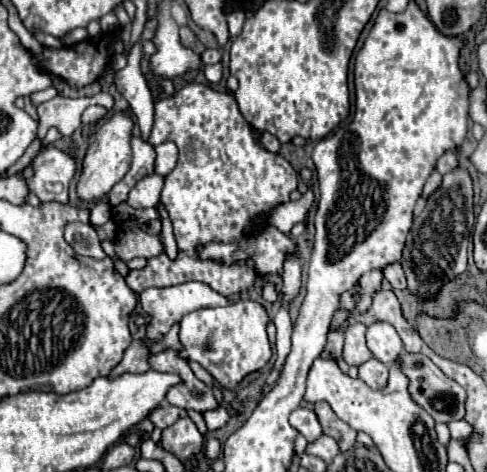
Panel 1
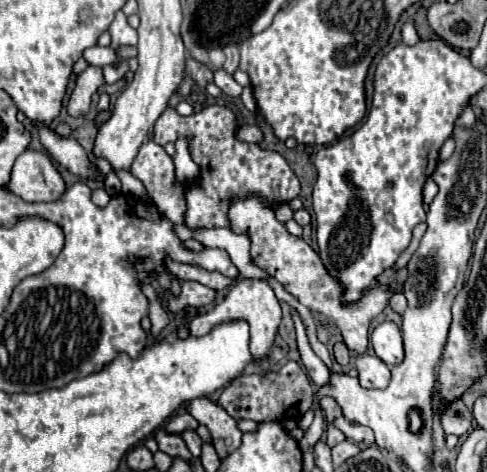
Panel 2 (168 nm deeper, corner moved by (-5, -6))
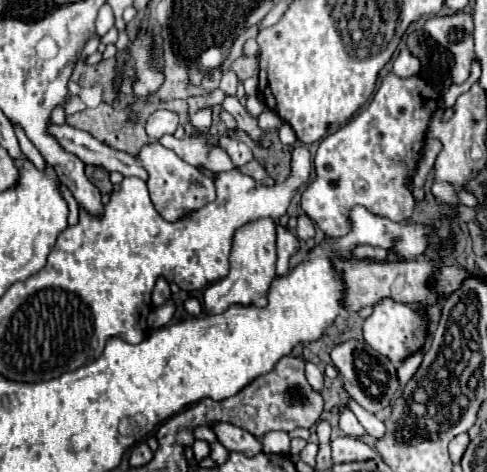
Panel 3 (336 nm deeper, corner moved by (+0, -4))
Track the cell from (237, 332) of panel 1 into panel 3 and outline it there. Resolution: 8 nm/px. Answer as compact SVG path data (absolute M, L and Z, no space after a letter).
M260 218L256 222L248 222L238 228L234 234L232 254L230 254L230 274L214 284L210 284L204 292L204 312L222 314L232 304L242 306L266 306L270 282L274 280L276 268L276 224L272 218Z

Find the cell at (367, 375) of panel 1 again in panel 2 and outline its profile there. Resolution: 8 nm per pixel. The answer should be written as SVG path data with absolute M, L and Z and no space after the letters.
M357 354L355 368L359 372L359 384L363 388L387 388L391 380L389 366L371 354Z

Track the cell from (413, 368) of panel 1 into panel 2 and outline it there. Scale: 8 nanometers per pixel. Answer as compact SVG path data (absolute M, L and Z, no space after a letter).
M457 400L455 404L449 404L441 412L441 426L445 434L455 434L455 436L465 436L471 428L471 412L463 404L463 400Z

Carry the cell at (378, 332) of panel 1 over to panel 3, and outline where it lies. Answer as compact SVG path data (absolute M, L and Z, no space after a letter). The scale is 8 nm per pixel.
M384 298L374 306L372 316L368 316L364 322L364 340L378 354L382 354L388 360L392 360L394 364L398 364L400 360L404 360L406 356L410 356L412 352L416 352L418 348L424 346L426 330L428 330L426 324L428 324L428 320L422 312L414 310L408 304L400 304L400 302L394 302L390 298Z

